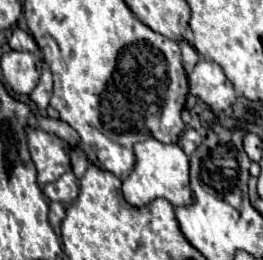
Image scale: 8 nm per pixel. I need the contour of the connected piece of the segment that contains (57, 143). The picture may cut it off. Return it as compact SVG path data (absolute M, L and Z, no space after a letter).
M27 129L27 137L29 137L29 153L37 169L39 185L47 185L59 179L63 173L71 171L67 141L39 129Z

